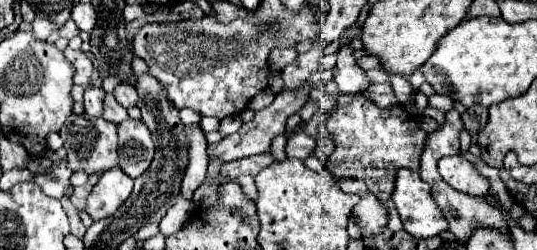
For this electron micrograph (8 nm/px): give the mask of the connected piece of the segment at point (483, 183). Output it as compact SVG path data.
M464 155L442 157L438 161L438 171L442 179L456 191L466 195L486 195L488 193L488 179L484 179L476 167Z

